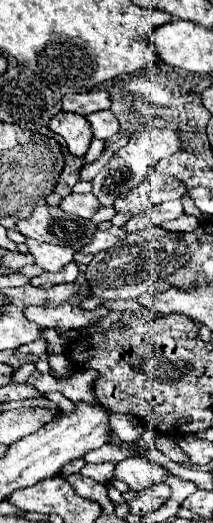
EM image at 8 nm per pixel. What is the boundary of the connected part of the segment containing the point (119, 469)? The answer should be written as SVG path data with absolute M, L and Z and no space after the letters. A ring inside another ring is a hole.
M126 458L114 468L114 478L126 482L134 492L148 488L154 482L164 482L166 476L168 472L160 464L146 458Z

